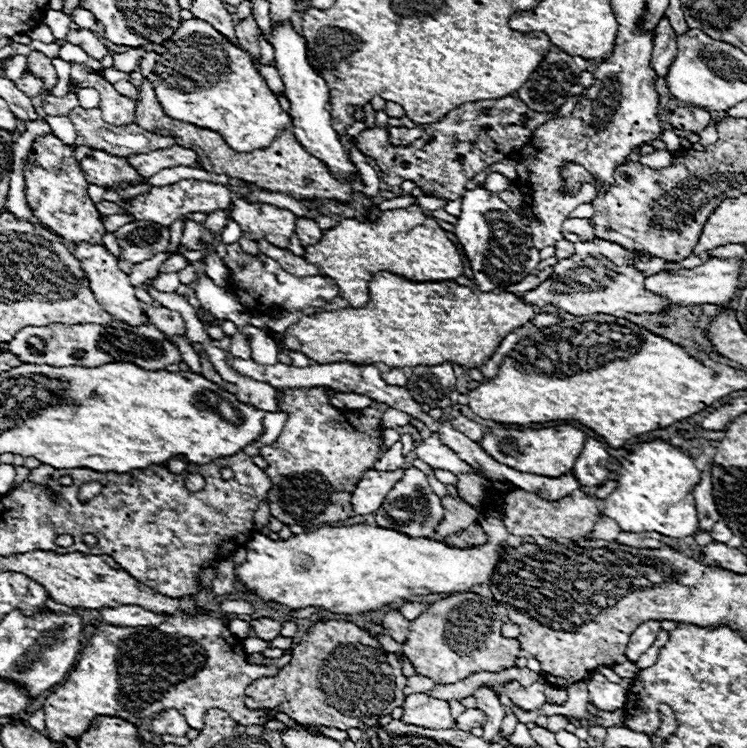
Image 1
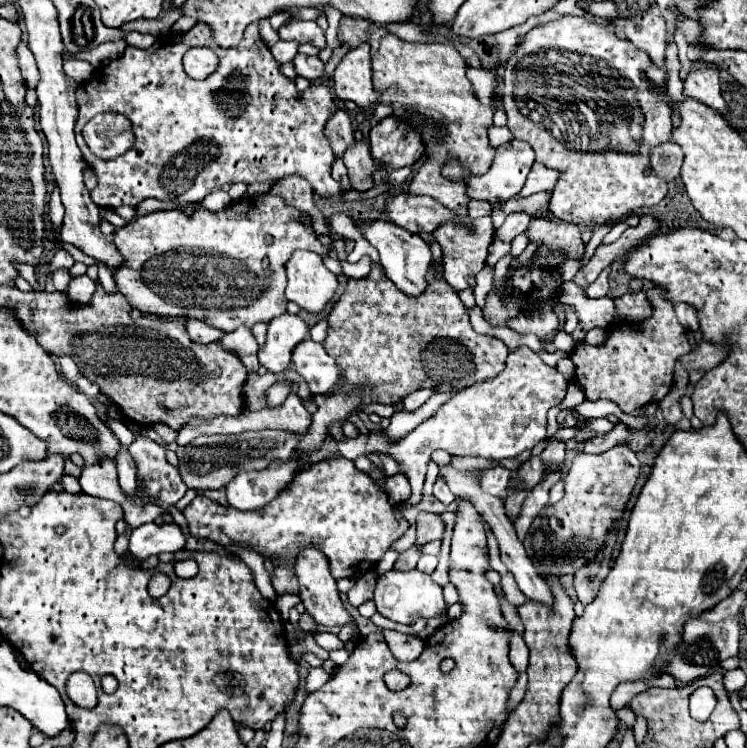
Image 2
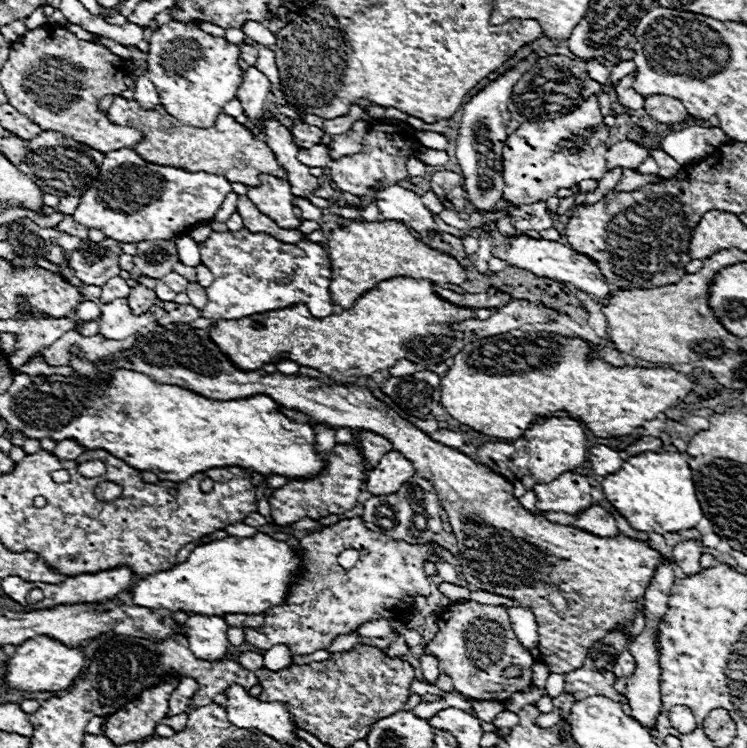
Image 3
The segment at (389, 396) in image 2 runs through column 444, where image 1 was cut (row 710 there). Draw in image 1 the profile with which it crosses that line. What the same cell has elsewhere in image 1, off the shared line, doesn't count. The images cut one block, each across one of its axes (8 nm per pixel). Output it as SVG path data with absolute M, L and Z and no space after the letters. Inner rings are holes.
M318 620L314 626L310 626L308 634L304 634L300 642L292 648L292 660L280 670L280 674L270 678L262 676L246 688L246 704L248 708L280 708L280 712L288 714L292 720L306 726L366 730L374 726L380 716L392 714L394 708L402 706L406 698L404 688L406 676L402 674L398 658L386 652L368 632L346 620Z

